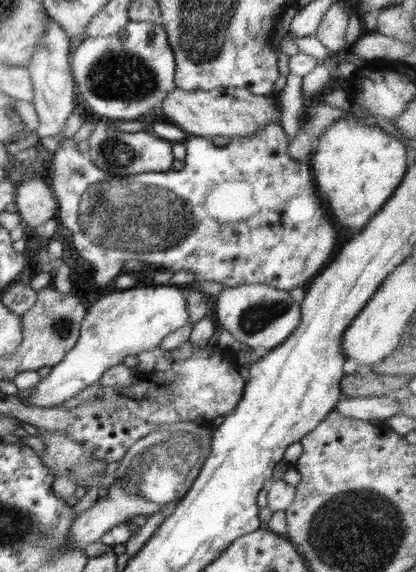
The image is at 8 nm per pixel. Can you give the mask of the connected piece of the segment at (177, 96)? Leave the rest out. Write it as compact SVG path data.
M177 86L167 93L159 106L161 115L189 136L212 138L220 135L226 139L242 138L255 134L271 122L280 122L279 105L273 97L255 95L247 88L218 87L211 91L185 91Z

